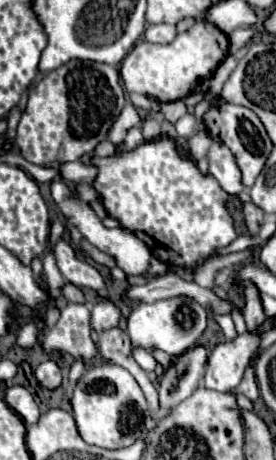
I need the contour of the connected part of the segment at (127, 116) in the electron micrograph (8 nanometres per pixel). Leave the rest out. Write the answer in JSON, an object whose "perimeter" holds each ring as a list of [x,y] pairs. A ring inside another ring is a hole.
{"perimeter":[[[126,104],[124,110],[118,114],[116,122],[112,124],[112,130],[108,130],[108,140],[114,144],[120,144],[124,140],[126,132],[138,124],[140,124],[140,116],[138,116],[136,108],[132,104]]]}

